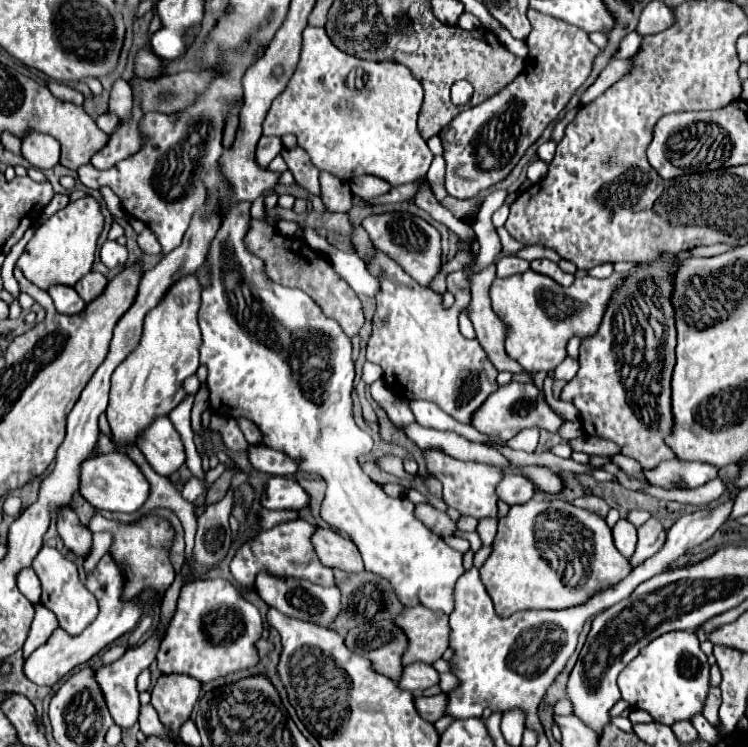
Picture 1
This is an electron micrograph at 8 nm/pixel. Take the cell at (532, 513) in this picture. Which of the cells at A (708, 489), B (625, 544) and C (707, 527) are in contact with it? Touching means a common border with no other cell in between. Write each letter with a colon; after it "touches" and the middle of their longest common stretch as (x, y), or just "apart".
A: apart
B: touches (616, 546)
C: touches (542, 609)

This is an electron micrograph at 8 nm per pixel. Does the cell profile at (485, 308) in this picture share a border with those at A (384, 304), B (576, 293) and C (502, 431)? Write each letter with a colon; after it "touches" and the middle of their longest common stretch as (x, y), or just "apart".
A: touches (487, 354)
B: touches (507, 334)
C: touches (537, 387)

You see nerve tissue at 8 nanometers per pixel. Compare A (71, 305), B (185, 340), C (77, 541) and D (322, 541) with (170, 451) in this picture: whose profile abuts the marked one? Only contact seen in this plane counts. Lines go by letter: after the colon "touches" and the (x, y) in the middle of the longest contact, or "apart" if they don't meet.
A: apart
B: touches (149, 424)
C: apart
D: apart

